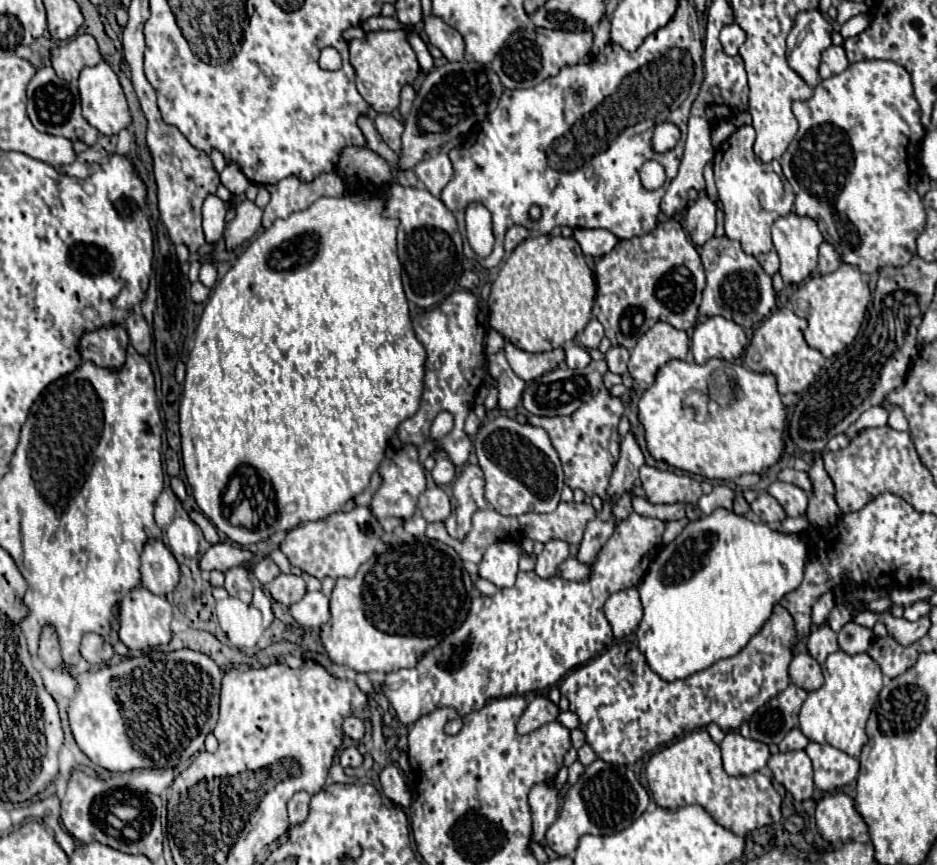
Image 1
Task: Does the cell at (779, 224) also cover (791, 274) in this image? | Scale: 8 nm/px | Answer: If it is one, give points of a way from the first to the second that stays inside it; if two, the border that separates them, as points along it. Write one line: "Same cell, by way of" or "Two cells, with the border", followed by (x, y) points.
Same cell, by way of (793, 238), (788, 252)

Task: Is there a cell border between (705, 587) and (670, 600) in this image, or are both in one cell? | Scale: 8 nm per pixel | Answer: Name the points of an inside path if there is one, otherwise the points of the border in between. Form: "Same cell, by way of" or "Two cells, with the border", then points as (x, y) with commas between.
Same cell, by way of (688, 598)

